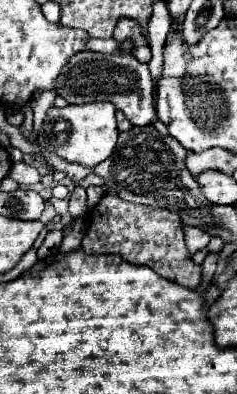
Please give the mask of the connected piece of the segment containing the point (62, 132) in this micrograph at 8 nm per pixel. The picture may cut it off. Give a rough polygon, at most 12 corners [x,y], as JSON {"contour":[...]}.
{"contour":[[109,102],[51,108],[41,148],[95,168],[117,146]]}

